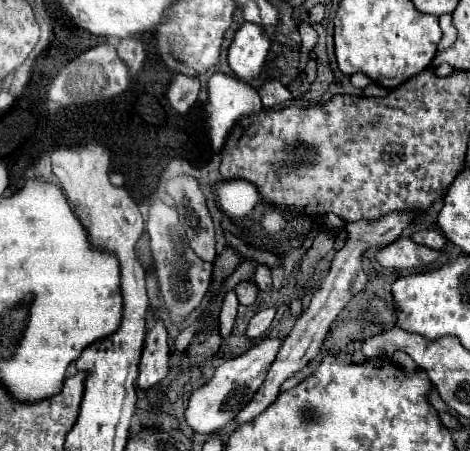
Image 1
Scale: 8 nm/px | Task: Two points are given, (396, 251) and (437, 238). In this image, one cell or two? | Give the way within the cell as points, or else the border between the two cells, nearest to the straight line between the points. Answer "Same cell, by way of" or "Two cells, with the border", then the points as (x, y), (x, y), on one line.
Two cells, with the border (408, 235), (410, 239), (413, 240), (413, 242), (416, 242), (417, 244), (424, 244), (427, 248), (431, 248), (431, 250), (439, 251)

